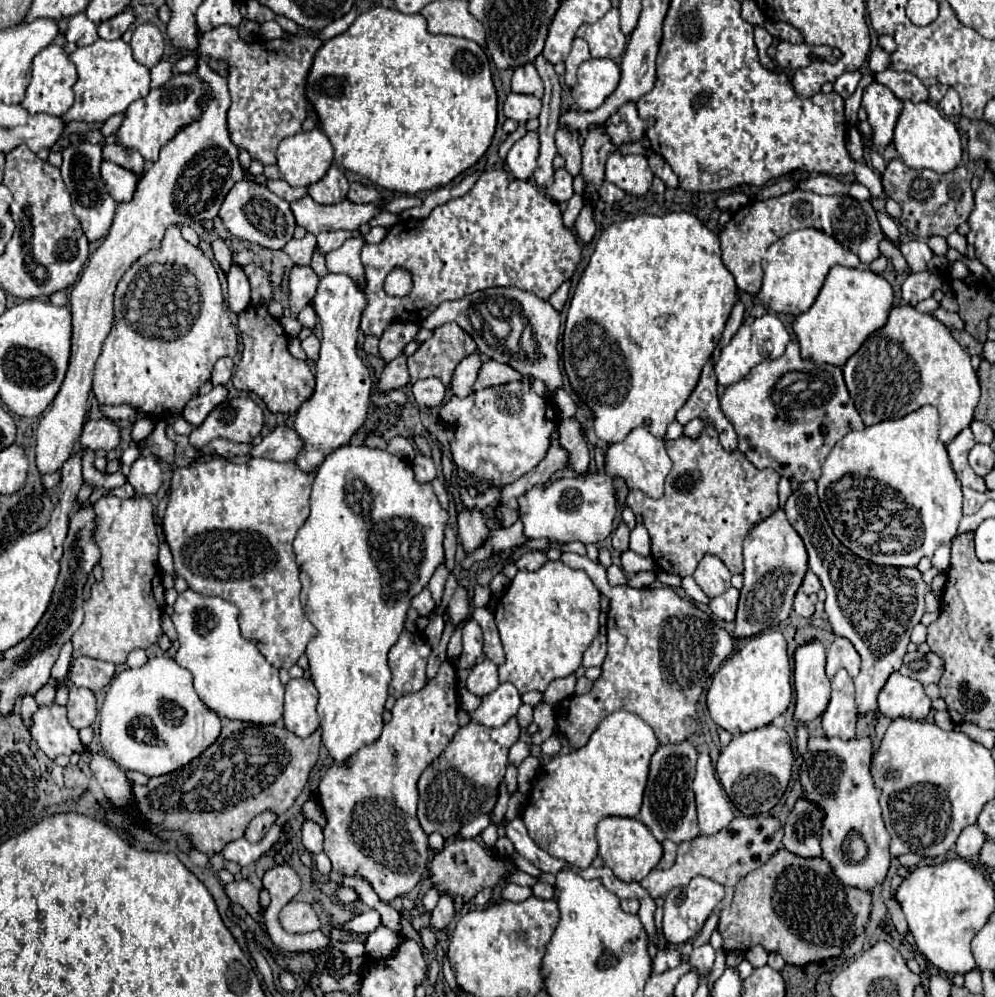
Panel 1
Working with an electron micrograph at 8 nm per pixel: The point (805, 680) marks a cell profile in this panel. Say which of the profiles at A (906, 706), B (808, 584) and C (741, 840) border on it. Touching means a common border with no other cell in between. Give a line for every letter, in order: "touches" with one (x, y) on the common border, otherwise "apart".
A: apart
B: apart
C: apart

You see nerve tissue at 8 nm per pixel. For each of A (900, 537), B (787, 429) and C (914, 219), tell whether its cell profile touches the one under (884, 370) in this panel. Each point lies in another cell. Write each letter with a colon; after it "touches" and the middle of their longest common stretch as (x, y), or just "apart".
A: touches (914, 411)
B: touches (851, 398)
C: apart

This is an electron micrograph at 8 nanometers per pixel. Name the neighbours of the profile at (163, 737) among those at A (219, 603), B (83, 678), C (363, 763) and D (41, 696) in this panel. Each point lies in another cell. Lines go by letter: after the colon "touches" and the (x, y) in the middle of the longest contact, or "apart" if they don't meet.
A: touches (194, 688)
B: touches (111, 680)
C: apart
D: apart

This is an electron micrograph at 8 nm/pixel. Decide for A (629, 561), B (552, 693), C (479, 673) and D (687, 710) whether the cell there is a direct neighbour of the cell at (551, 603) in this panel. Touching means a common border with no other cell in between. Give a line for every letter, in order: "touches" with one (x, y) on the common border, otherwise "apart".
A: apart
B: touches (558, 678)
C: touches (497, 674)
D: touches (584, 572)

